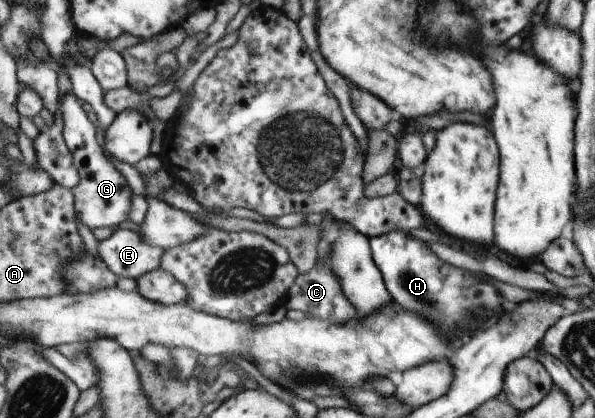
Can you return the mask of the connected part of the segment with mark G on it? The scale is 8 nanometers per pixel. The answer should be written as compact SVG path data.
M73 92L63 97L60 110L65 120L64 138L81 176L81 183L72 192L76 197L77 217L82 227L95 230L129 225L133 190L128 179L117 169L104 146L99 143L98 127L91 122L83 110L82 101Z

